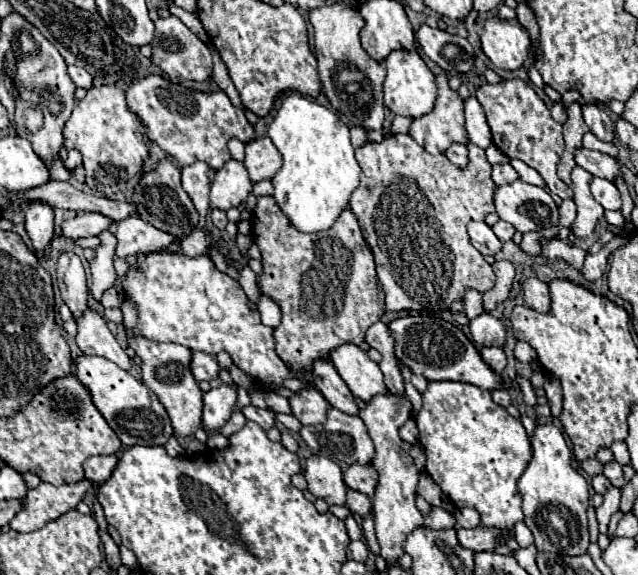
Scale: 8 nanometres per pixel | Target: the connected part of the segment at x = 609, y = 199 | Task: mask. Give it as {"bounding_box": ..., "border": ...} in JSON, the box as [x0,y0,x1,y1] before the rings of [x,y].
{"bounding_box":[592,177,620,209],"border":[[[594,177],[592,195],[604,209],[620,209],[620,193],[612,181]]]}

